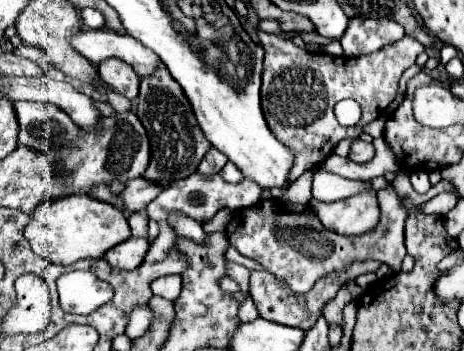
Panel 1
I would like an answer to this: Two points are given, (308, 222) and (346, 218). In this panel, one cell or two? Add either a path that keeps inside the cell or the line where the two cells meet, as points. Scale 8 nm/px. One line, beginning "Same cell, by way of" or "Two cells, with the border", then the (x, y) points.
Two cells, with the border (310, 203), (314, 213), (317, 213), (317, 216), (319, 216), (327, 230), (332, 230), (337, 234), (348, 237), (362, 236), (372, 230)

